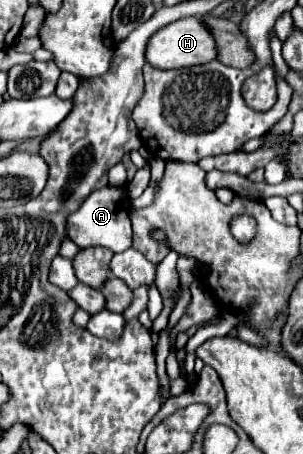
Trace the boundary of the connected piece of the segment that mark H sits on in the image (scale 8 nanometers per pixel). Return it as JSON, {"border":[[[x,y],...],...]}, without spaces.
{"border":[[[185,17],[159,29],[149,39],[147,49],[145,49],[145,59],[151,67],[157,67],[157,69],[177,69],[177,67],[191,67],[191,65],[207,63],[215,59],[215,41],[211,33],[207,33],[207,27],[201,23],[199,17]]]}

